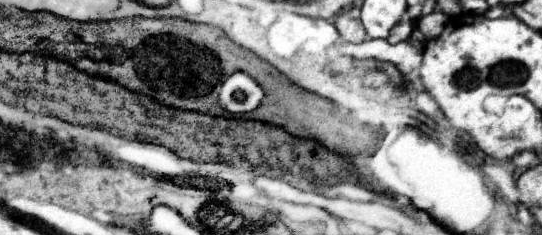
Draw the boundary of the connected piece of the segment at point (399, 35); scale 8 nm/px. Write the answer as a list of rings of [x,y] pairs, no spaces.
[[[400,20],[400,24],[396,24],[388,36],[388,42],[402,42],[408,40],[412,34],[412,22],[410,20]]]

